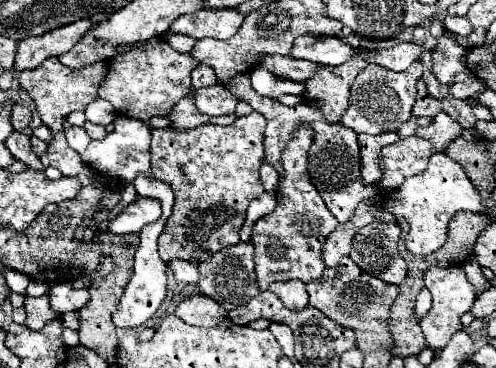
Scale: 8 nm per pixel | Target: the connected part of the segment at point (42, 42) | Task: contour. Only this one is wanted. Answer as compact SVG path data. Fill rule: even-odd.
M82 19L76 23L70 23L66 27L48 31L42 37L30 37L18 43L18 53L16 53L16 71L24 71L30 67L40 67L44 59L48 57L58 57L62 53L68 53L78 39L86 35L96 25L94 19Z

